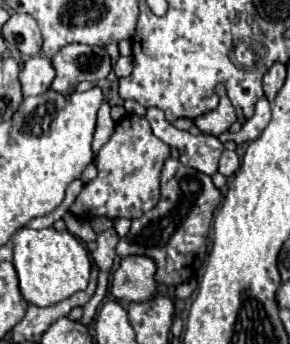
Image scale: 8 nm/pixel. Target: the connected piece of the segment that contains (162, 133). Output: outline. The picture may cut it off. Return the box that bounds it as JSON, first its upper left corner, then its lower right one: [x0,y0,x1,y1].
[146,108,224,176]

